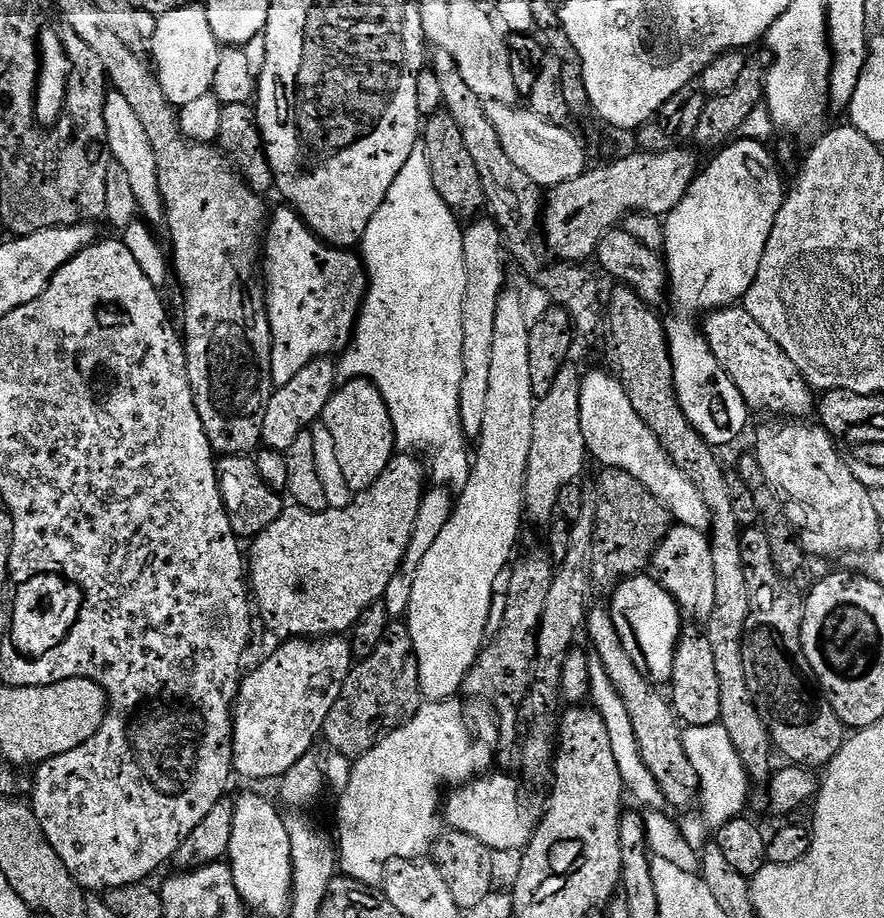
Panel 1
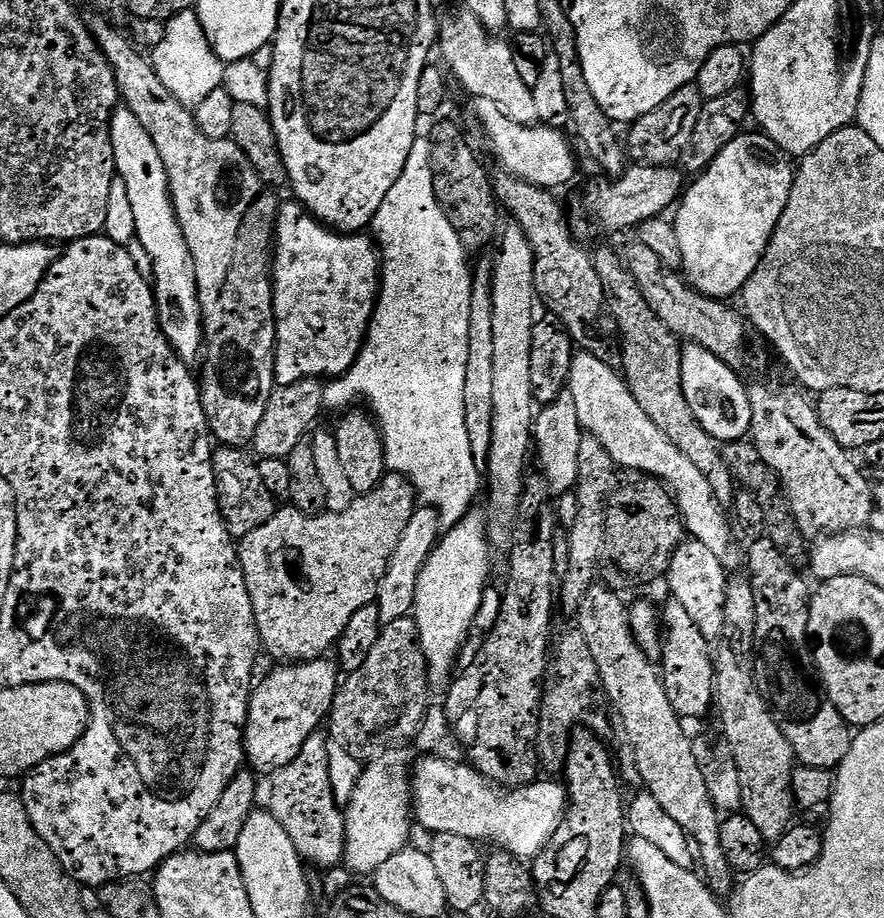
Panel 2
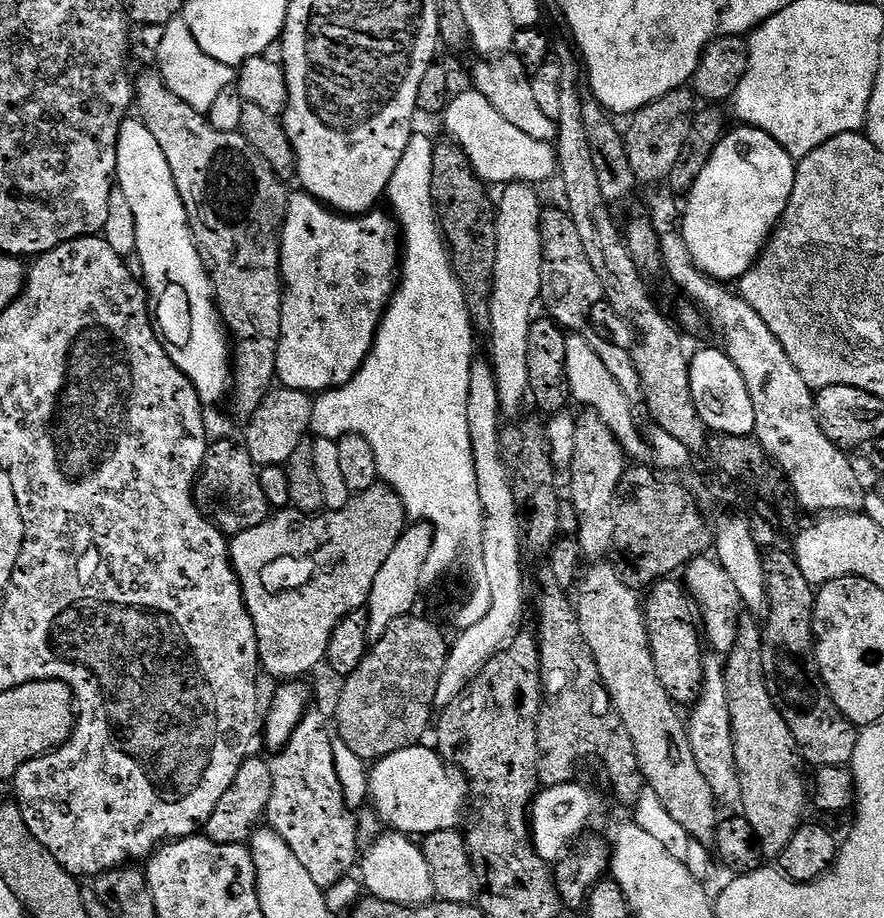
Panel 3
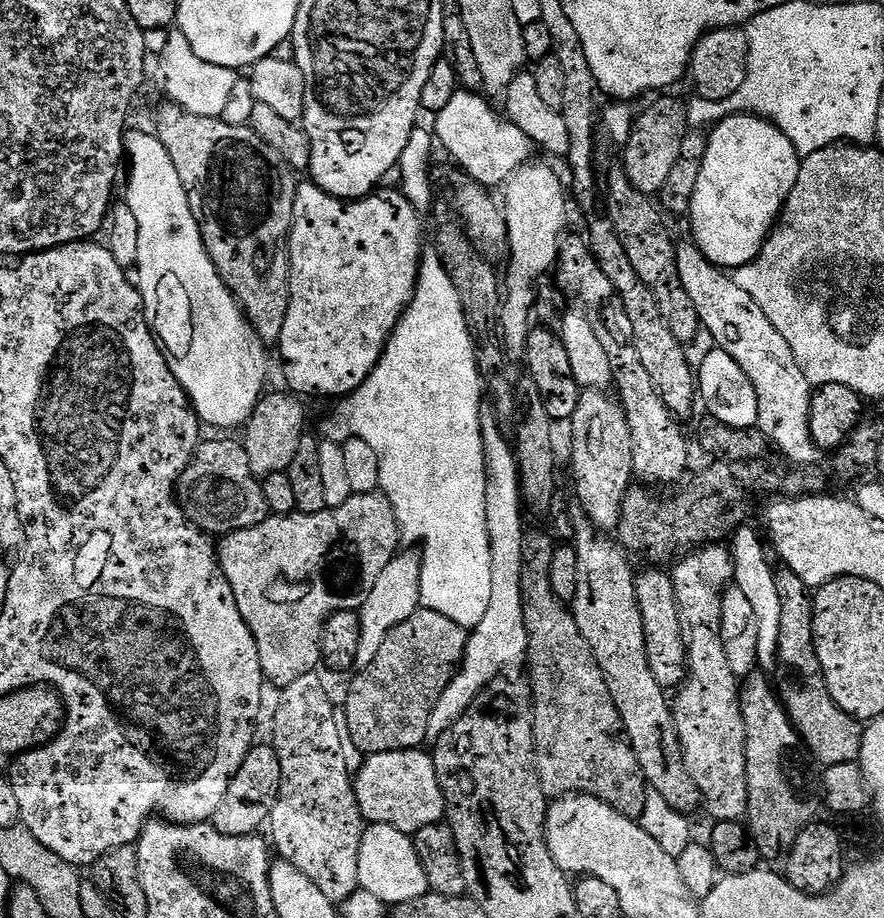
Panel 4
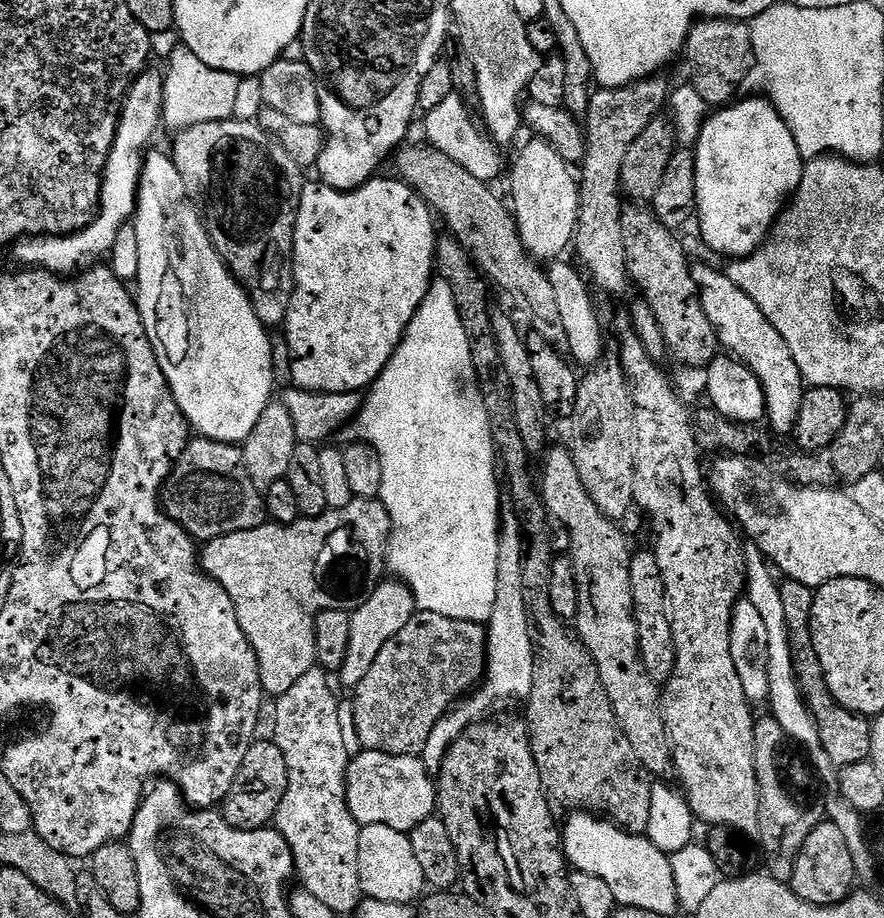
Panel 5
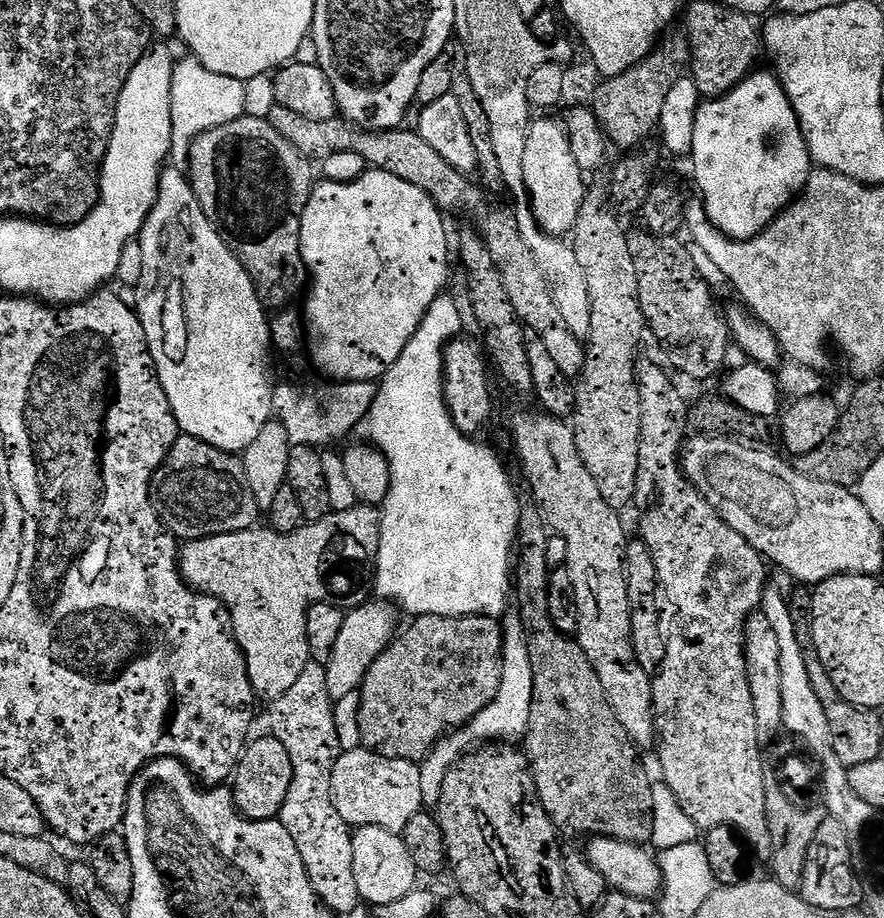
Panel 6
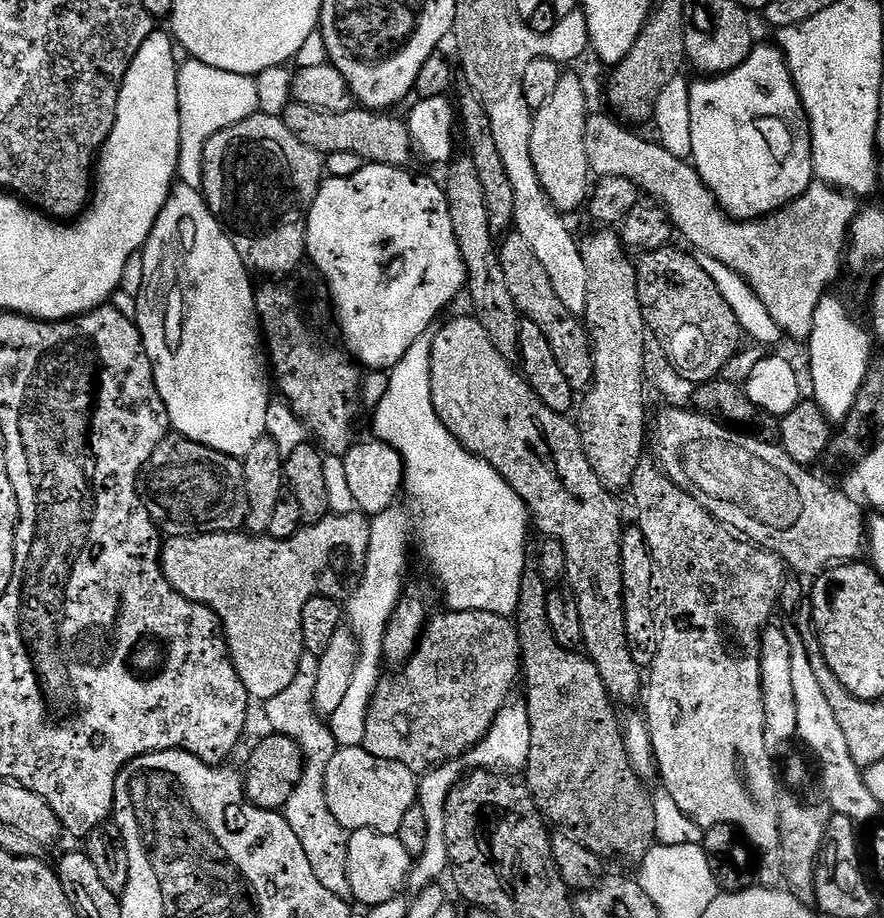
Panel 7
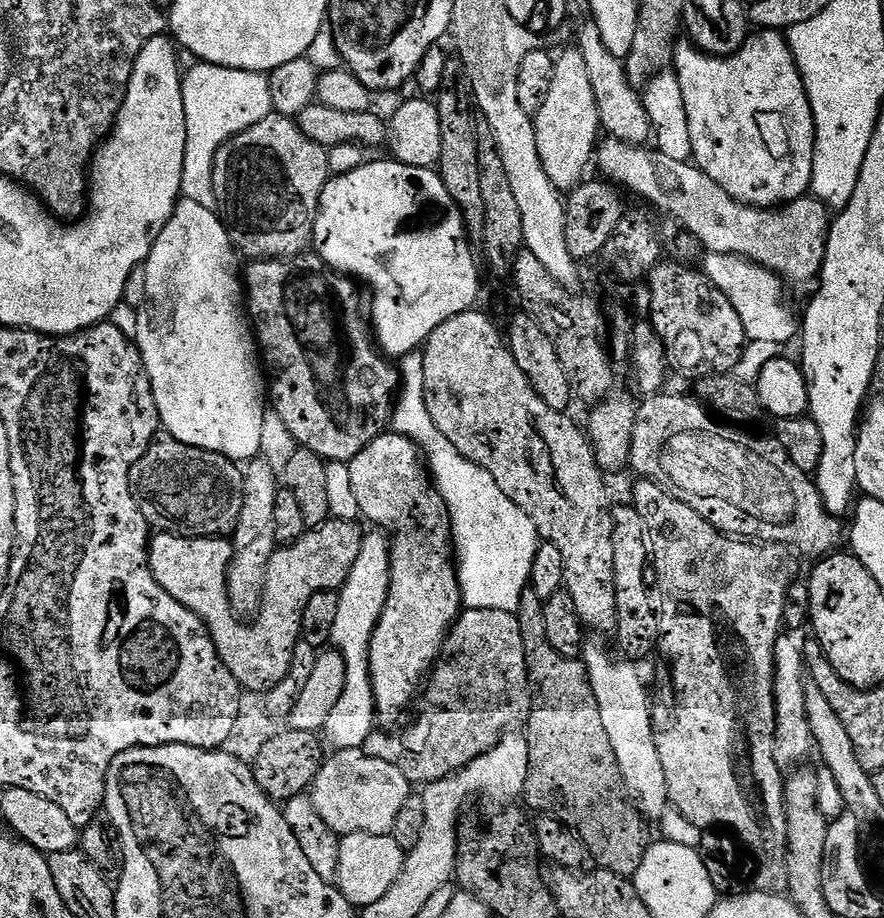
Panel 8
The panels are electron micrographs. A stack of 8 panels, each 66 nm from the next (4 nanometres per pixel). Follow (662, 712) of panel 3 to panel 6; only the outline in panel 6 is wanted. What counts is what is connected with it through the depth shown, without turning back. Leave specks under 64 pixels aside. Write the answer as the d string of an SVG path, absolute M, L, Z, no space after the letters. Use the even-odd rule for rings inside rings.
M535 410L529 416L520 416L512 424L512 440L516 443L516 456L524 467L524 476L528 479L527 491L531 492L540 508L540 513L551 531L566 540L568 561L566 567L570 579L574 582L574 594L578 594L578 630L574 639L581 650L590 658L594 670L598 674L598 682L602 682L602 690L606 690L606 698L626 734L637 746L645 750L657 743L656 711L652 697L653 677L638 666L638 658L634 658L634 642L630 626L630 594L626 590L626 574L624 573L624 555L628 549L629 537L624 537L624 524L620 521L621 513L602 498L598 490L598 482L586 470L586 462L582 462L582 454L578 454L576 434L563 419L549 416L543 411Z

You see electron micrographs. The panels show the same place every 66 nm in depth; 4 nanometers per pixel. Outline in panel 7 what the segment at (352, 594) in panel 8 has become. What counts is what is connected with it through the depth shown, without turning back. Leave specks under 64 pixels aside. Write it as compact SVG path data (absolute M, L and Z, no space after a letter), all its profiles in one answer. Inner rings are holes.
M400 506L390 507L380 515L371 517L371 522L370 550L364 575L360 578L356 593L346 600L346 620L360 647L360 661L354 670L354 678L350 681L350 691L330 718L334 738L342 748L358 748L363 745L370 702L382 679L380 664L384 660L384 632L388 628L388 620L400 605L404 571L408 568L408 535L412 528L404 524L404 512Z

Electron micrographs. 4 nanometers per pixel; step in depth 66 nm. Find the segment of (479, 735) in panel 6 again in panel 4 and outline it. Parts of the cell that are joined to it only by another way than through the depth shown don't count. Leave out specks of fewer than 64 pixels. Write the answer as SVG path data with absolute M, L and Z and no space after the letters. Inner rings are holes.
M481 407L480 425L486 458L486 520L490 534L490 554L488 555L488 573L490 574L488 603L490 606L486 610L486 615L478 622L478 626L471 629L468 645L464 651L464 660L456 669L456 677L450 682L450 686L446 686L446 690L442 690L442 698L438 698L438 706L434 706L434 714L430 714L428 740L432 742L450 726L454 726L458 718L468 713L468 709L475 705L489 685L503 673L500 672L503 668L508 668L511 664L523 665L528 654L528 635L522 614L522 538L526 531L526 525L524 525L526 509L520 494L520 471L516 461L516 449L510 443L509 437L508 440L504 437L507 435L502 431L500 423L496 421L496 414L491 407Z

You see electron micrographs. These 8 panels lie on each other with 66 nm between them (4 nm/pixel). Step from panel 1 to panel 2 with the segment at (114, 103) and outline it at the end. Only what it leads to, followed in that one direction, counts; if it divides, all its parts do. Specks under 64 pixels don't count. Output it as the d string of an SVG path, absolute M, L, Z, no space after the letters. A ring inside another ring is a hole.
M120 106L112 113L110 138L114 146L114 162L117 177L126 182L130 202L134 208L135 239L144 247L146 255L152 259L151 279L156 293L156 312L160 315L160 329L172 343L172 349L185 362L199 357L204 342L204 323L200 313L198 286L194 274L194 262L182 234L182 226L172 205L168 192L166 166L158 158L158 149L150 134L146 134L142 122L134 118L129 108Z

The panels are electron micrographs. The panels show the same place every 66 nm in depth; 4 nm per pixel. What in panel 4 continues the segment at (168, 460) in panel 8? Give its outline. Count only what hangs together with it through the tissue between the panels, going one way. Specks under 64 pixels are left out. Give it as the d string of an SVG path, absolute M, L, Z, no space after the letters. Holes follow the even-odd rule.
M205 439L192 455L192 461L186 466L184 473L180 475L180 481L176 483L176 499L184 511L184 516L192 525L202 532L215 534L220 538L227 536L230 532L258 526L270 515L266 506L266 497L262 495L260 480L250 470L250 458L246 458L246 450L239 439Z

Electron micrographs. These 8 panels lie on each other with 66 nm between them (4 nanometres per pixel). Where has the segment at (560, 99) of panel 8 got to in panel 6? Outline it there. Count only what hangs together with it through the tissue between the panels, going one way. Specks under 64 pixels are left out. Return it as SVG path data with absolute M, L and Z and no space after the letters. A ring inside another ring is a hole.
M538 120L531 125L526 138L526 155L522 174L537 224L551 236L564 238L571 233L578 214L582 210L586 176L581 172L576 161L567 127L561 121L559 124L556 120Z

